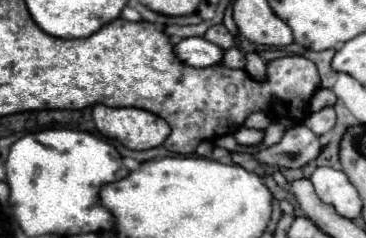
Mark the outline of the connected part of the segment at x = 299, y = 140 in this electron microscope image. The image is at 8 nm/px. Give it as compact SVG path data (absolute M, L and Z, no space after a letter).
M299 124L285 132L283 140L271 148L265 148L255 154L255 160L279 168L303 168L307 162L315 160L321 154L319 136L313 134L307 126Z

